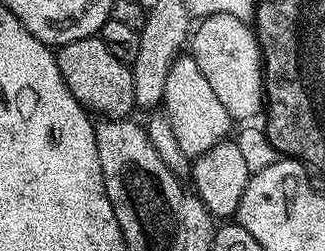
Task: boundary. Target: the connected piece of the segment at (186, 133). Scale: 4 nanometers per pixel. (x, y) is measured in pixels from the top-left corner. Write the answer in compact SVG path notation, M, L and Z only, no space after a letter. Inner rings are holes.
M182 53L171 64L166 83L163 84L161 106L167 120L171 120L171 129L175 132L175 140L179 140L179 148L183 148L186 158L190 160L230 137L231 119L227 108L223 108L211 84L207 84L203 72L199 72L192 53Z

